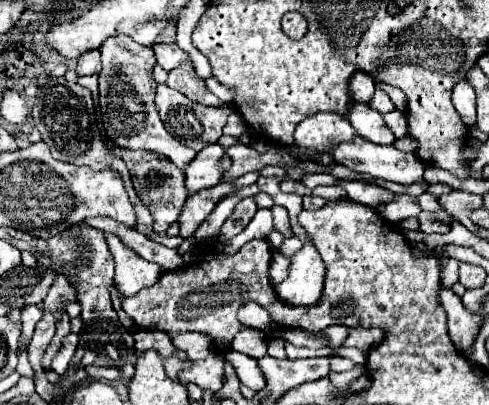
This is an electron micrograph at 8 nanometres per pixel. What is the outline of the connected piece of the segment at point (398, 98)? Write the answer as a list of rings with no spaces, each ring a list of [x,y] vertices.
[[[379,84],[379,88],[391,96],[391,100],[393,100],[393,104],[395,104],[397,110],[405,112],[405,108],[407,108],[407,98],[405,98],[405,94],[403,94],[399,88],[389,86],[389,84]]]

